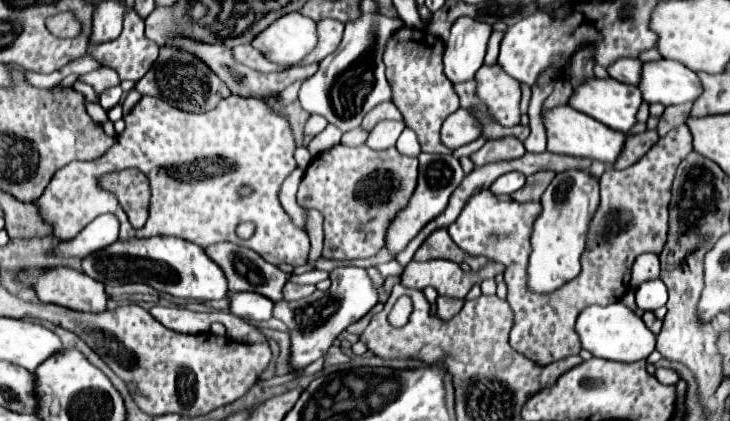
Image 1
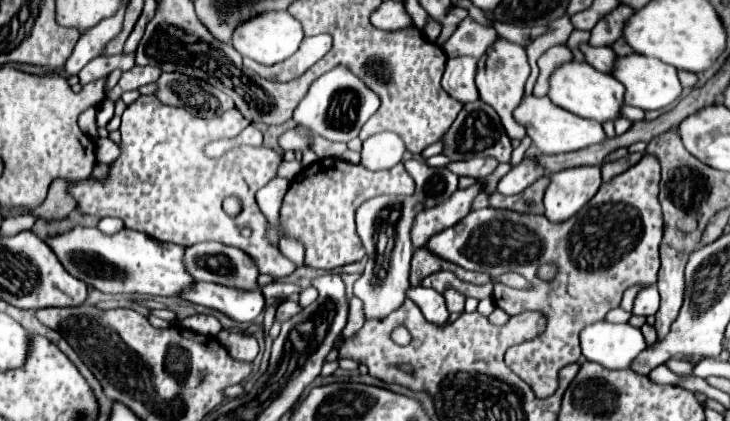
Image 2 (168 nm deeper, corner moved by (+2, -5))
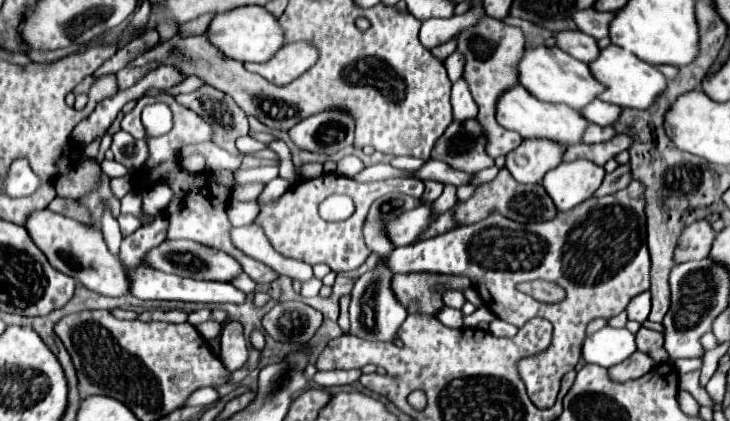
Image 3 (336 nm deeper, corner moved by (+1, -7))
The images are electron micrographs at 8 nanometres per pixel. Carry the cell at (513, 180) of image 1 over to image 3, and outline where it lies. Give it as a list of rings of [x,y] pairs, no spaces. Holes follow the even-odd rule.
[[[523,139],[523,143],[507,155],[505,167],[519,183],[541,183],[543,175],[563,161],[563,151],[567,151],[567,147],[551,143],[551,139]]]

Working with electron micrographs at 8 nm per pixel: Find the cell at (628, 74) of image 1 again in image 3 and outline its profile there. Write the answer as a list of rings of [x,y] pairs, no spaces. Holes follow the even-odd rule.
[[[571,29],[553,31],[553,39],[555,39],[555,47],[559,47],[561,51],[573,55],[583,63],[591,63],[599,55],[597,41],[581,31],[571,31]]]

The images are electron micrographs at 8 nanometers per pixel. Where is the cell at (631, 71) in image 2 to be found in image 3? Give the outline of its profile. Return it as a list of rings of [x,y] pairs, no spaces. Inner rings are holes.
[[[609,45],[609,47],[601,49],[599,59],[595,59],[595,63],[589,63],[589,69],[591,69],[591,75],[595,75],[595,79],[599,79],[599,83],[603,83],[603,87],[607,87],[607,91],[603,91],[603,95],[599,95],[599,99],[619,105],[619,107],[633,107],[633,109],[649,107],[667,85],[667,79],[653,65],[623,51],[617,45]]]

